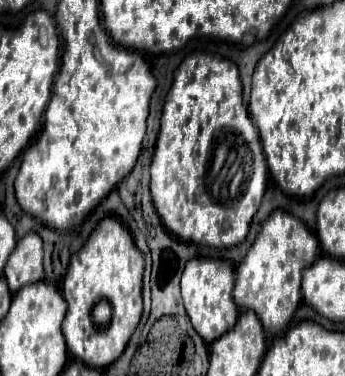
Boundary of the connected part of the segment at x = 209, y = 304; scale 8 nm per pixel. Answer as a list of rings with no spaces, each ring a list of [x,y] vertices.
[[[221,258],[191,260],[191,264],[187,264],[181,276],[181,296],[195,332],[205,342],[213,342],[219,336],[223,336],[223,332],[231,330],[239,316],[239,308],[233,302],[233,264],[227,260]]]

